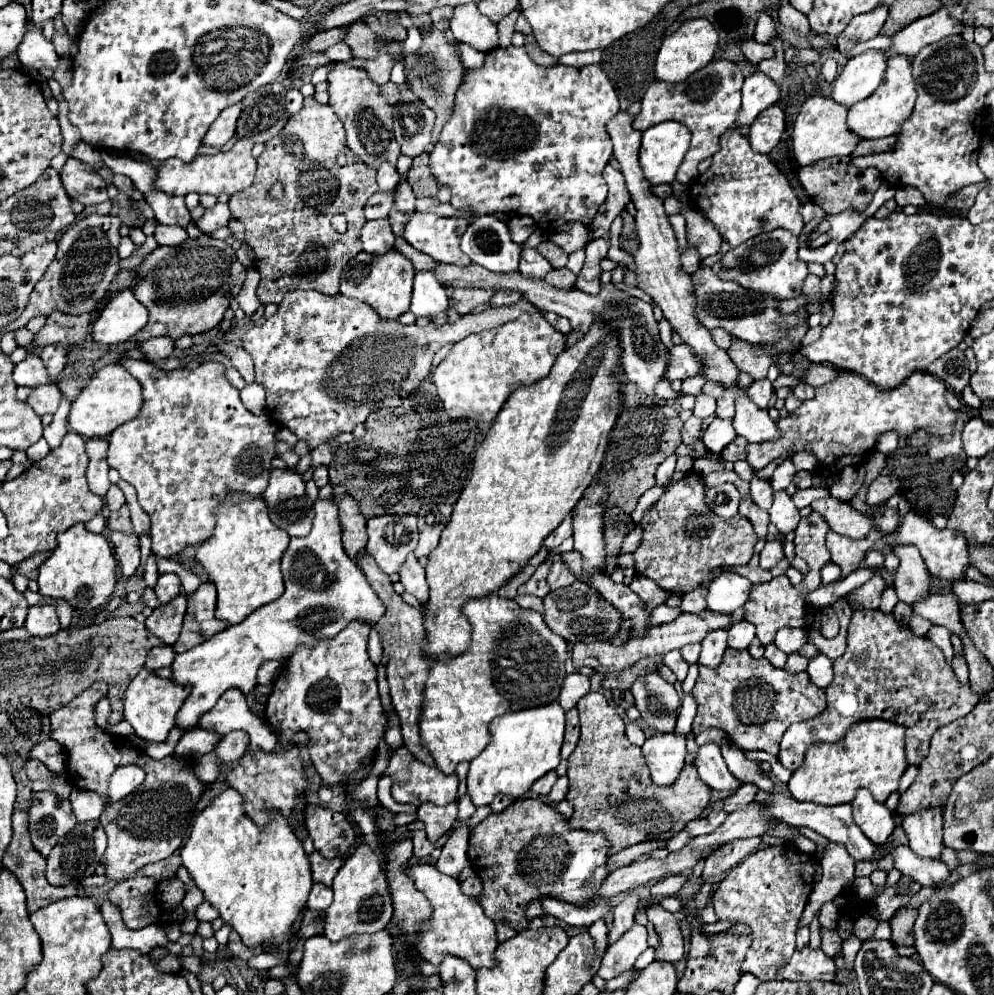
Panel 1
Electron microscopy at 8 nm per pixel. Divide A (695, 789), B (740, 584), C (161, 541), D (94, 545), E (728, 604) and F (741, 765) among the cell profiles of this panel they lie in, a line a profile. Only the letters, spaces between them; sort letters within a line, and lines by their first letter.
A
B E
C
D
F

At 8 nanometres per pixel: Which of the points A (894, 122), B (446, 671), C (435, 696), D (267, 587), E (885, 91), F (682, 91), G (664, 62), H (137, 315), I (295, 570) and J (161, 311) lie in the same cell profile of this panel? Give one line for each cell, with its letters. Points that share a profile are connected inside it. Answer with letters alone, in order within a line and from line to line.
A E
B C
D
F
G
H
I
J

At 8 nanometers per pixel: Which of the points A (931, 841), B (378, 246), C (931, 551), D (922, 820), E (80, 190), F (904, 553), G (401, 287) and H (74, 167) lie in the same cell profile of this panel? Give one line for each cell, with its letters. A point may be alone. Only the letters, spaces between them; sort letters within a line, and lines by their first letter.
A D
B
C
E H
F
G

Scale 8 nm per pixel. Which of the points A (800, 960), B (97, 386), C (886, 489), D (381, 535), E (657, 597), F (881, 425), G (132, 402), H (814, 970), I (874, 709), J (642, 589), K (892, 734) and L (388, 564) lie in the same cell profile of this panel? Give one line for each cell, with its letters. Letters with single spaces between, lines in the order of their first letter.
A H
B G
C
D L
E J
F
I
K

